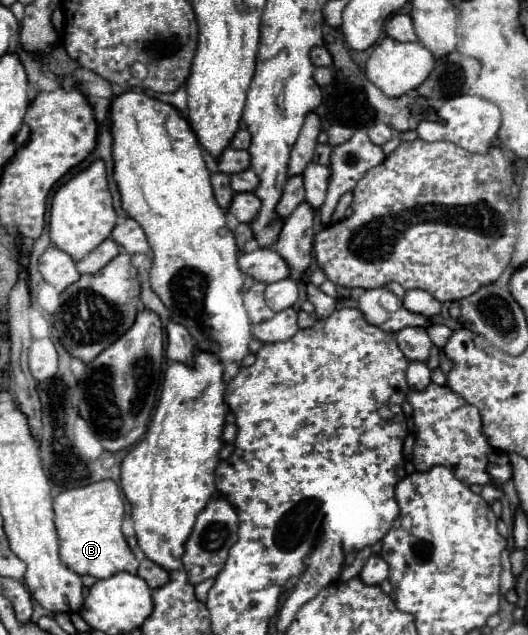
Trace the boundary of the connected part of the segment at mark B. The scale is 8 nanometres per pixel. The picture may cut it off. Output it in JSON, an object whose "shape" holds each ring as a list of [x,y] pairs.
{"shape":[[[106,479],[90,483],[84,487],[68,489],[60,495],[52,493],[50,483],[50,495],[52,509],[54,501],[54,523],[60,539],[60,561],[68,569],[72,569],[78,575],[92,575],[96,579],[108,579],[118,571],[126,571],[132,575],[138,571],[134,551],[128,547],[120,529],[124,519],[124,501],[122,491],[114,481]]]}

